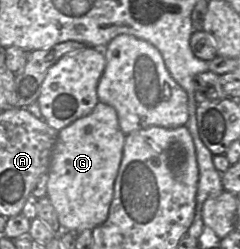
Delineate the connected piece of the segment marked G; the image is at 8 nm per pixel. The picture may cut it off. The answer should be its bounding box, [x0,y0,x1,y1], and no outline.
[46,101,125,233]

